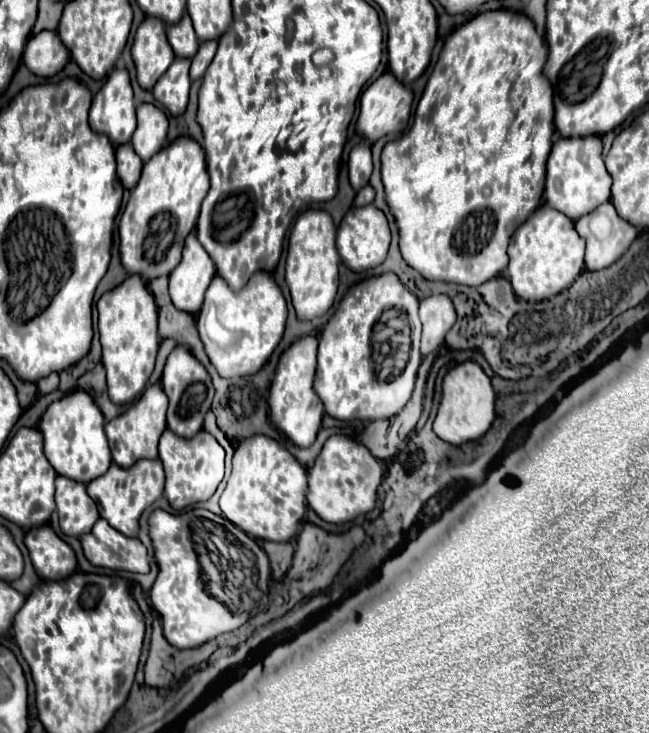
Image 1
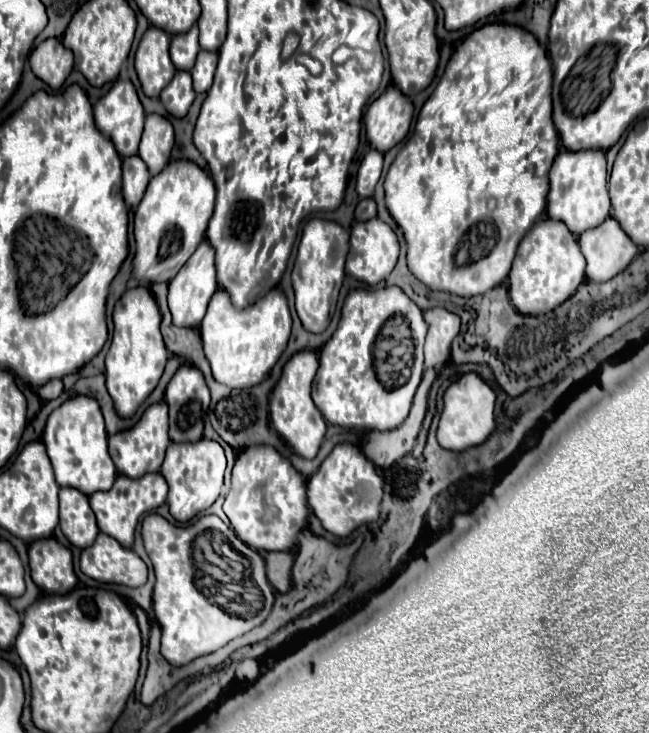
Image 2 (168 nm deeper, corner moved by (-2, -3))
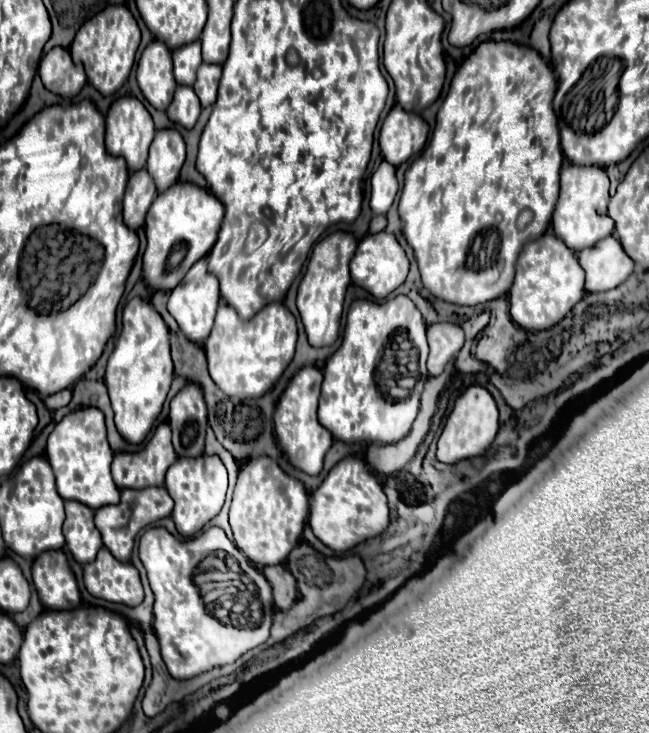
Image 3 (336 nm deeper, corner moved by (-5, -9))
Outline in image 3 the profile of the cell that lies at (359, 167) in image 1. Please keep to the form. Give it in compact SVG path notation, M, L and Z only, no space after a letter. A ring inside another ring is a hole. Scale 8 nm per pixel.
M382 162L376 172L372 174L372 194L370 194L370 208L374 214L386 214L394 196L398 192L396 168L388 162Z

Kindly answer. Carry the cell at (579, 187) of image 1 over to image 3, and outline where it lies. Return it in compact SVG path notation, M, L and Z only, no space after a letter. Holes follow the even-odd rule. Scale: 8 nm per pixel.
M566 164L560 172L560 198L552 216L554 234L568 244L574 252L580 252L604 236L614 232L614 220L608 216L606 208L610 200L610 180L606 170L600 166L578 166Z

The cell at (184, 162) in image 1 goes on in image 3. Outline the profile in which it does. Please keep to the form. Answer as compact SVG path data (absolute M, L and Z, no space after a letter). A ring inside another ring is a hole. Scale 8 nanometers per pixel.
M176 182L172 188L160 192L144 222L148 246L142 258L142 280L154 290L172 290L184 278L188 268L212 250L222 218L224 206L220 200L210 190L192 182Z

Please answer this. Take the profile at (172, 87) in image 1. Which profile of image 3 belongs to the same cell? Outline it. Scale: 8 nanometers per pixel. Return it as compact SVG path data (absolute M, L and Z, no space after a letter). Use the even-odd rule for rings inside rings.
M178 86L166 114L172 122L184 128L192 128L200 114L200 102L198 102L196 92L190 86Z

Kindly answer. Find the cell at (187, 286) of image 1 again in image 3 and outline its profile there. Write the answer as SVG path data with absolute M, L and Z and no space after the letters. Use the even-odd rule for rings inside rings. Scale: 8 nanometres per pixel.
M200 258L184 276L184 282L180 282L172 292L170 292L170 300L168 300L168 312L174 316L174 320L178 322L180 330L184 332L184 336L196 344L202 344L208 338L208 332L212 330L212 322L214 322L214 314L216 308L220 304L220 286L216 276L212 276L208 272L208 260Z

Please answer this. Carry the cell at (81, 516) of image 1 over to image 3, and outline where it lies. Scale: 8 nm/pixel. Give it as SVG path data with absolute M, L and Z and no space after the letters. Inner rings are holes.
M66 500L66 522L64 536L66 546L72 552L74 560L80 564L92 562L102 548L102 538L94 526L94 510L82 502Z

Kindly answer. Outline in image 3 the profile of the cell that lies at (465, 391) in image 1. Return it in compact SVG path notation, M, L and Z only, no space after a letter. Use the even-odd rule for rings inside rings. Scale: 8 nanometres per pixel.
M482 386L466 388L454 402L454 408L446 420L442 436L438 440L436 458L446 464L454 464L464 458L474 458L484 454L498 434L498 408L492 394Z

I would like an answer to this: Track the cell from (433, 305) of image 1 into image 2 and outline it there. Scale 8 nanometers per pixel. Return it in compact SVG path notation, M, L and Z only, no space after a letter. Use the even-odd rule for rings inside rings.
M431 308L423 316L429 328L427 342L425 342L425 368L441 368L449 360L453 338L459 334L459 316L453 312L447 312L445 308Z

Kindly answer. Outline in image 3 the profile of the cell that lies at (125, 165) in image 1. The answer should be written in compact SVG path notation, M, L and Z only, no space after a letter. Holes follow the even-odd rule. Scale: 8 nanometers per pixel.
M144 168L130 172L126 194L124 194L124 222L128 224L128 228L136 230L144 224L146 210L150 208L156 194L158 192L154 180Z

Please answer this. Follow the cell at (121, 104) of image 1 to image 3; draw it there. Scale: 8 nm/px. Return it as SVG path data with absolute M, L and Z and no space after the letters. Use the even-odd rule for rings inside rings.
M122 96L112 102L108 114L106 114L106 148L112 152L112 156L122 156L128 164L128 170L134 172L136 168L144 168L148 160L148 146L154 138L154 122L144 104L136 96Z

